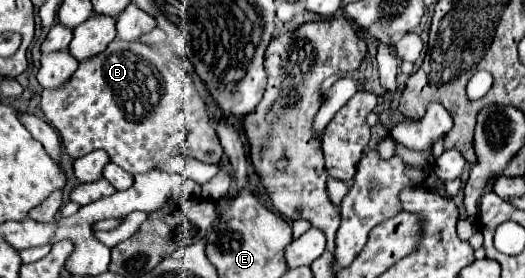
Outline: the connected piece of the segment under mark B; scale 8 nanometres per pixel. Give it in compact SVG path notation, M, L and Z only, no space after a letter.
M115 38L115 42L111 42L111 46L103 50L103 54L81 62L79 70L75 70L67 86L61 86L59 90L43 90L41 110L45 112L47 120L57 128L63 146L71 158L81 158L101 148L109 154L113 164L121 166L129 174L153 170L173 154L191 156L207 164L219 164L223 158L215 126L209 120L205 104L193 88L183 64L173 62L171 68L157 50L141 42L123 42Z

